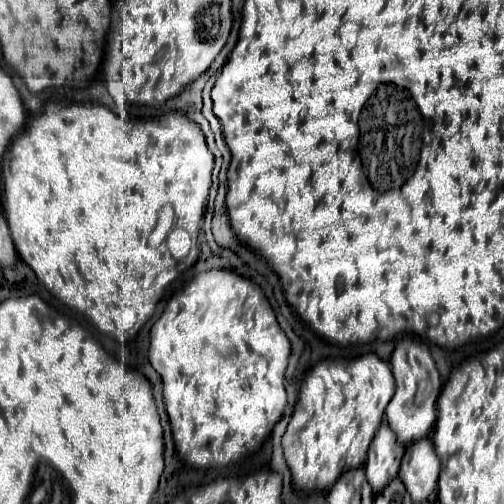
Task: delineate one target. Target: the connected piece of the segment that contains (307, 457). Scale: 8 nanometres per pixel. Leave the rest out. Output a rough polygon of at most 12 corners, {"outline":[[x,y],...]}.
{"outline":[[377,354],[303,376],[283,434],[293,490],[367,460],[395,392]]}

